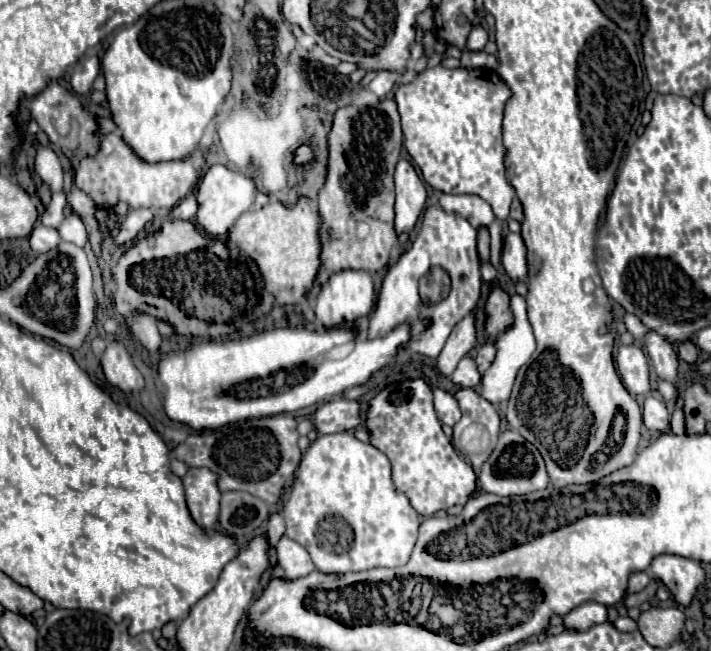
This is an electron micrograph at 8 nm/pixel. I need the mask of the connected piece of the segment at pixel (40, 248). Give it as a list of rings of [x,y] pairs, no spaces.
[[[36,225],[30,235],[30,247],[34,253],[48,253],[52,247],[58,247],[60,241],[60,233],[44,225]]]

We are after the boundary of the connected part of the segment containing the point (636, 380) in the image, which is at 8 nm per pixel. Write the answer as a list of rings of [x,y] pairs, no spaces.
[[[622,345],[616,353],[616,371],[632,397],[650,391],[650,369],[638,345]]]

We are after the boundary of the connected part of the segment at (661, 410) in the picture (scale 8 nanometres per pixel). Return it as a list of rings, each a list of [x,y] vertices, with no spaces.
[[[648,397],[644,401],[644,425],[650,431],[660,431],[660,433],[670,429],[670,413],[664,401],[654,399],[654,397]]]

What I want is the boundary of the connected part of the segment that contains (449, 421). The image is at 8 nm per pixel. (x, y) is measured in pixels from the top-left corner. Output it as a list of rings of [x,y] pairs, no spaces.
[[[434,389],[434,407],[436,407],[436,413],[438,413],[438,419],[444,423],[444,425],[456,425],[462,417],[460,413],[460,407],[458,407],[458,401],[454,399],[452,393],[448,391],[442,391],[442,389]]]

